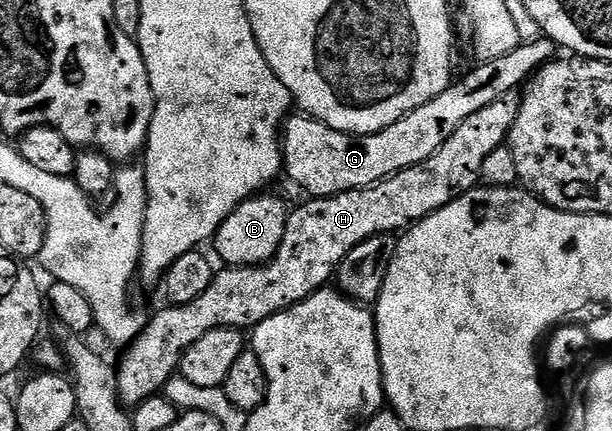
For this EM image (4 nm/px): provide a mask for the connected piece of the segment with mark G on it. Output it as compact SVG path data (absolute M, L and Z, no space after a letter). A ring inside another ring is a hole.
M545 37L537 38L531 43L519 43L512 53L504 53L504 57L474 65L478 67L472 68L463 79L455 78L444 93L420 105L420 109L402 115L396 125L388 125L388 129L380 129L380 133L349 135L305 114L291 114L280 136L285 178L290 178L300 190L307 191L307 196L326 199L329 195L374 187L404 169L420 165L420 161L428 161L428 157L432 157L432 153L436 153L436 149L440 149L472 113L480 113L484 105L492 105L492 101L515 94L559 54L558 44Z

